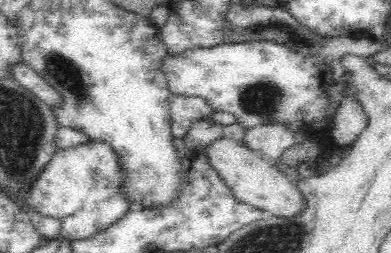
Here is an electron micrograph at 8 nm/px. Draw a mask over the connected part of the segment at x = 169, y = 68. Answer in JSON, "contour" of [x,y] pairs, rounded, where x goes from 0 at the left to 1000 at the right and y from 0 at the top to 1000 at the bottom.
{"contour":[[[701,166],[565,170],[535,190],[481,190],[458,213],[427,206],[409,281],[425,304],[437,372],[522,383],[547,427],[598,451],[624,510],[665,482],[747,466],[783,482],[783,518],[801,478],[826,462],[841,403],[834,344],[854,332],[844,277],[818,237],[775,221]]]}

